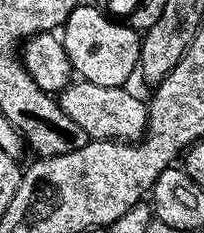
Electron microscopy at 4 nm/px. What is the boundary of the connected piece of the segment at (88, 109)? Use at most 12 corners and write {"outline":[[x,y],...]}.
{"outline":[[82,79],[58,94],[92,141],[138,141],[148,102]]}

